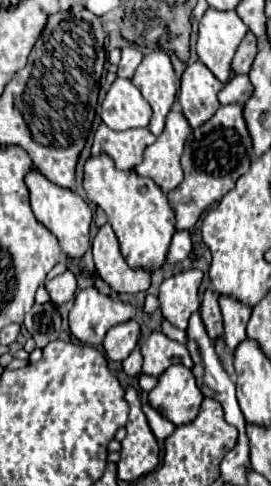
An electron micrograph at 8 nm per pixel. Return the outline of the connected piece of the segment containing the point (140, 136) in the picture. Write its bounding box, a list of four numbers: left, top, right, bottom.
[93,123,155,169]

